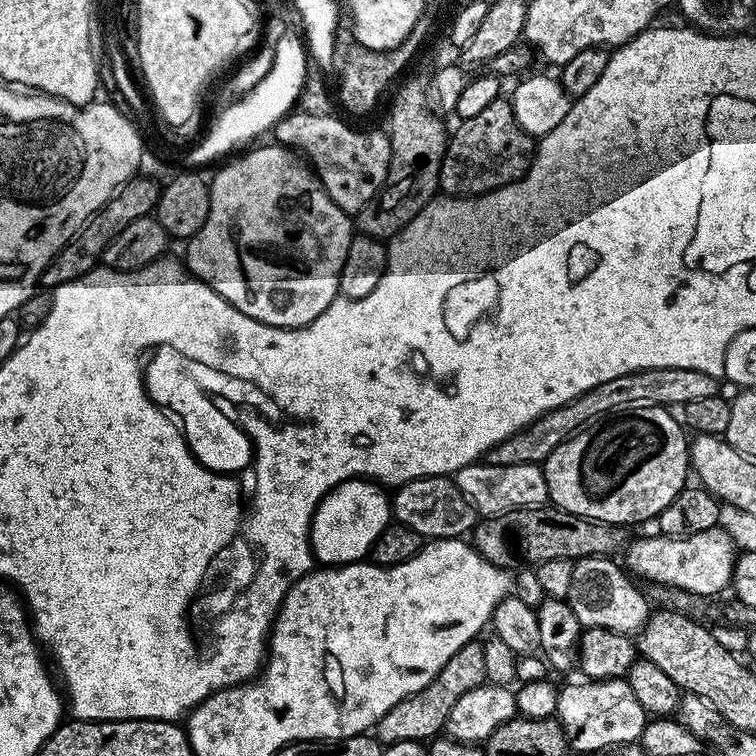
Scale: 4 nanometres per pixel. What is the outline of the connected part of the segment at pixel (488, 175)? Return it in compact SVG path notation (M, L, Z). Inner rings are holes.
M507 99L490 102L486 110L474 114L474 118L460 120L457 125L456 133L453 131L448 137L448 148L444 152L444 161L440 167L439 191L444 196L484 196L496 188L504 188L516 180L521 180L528 173L534 155L534 140L518 126L511 103Z

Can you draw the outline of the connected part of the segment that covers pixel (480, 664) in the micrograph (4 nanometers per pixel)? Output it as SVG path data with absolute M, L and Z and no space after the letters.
M474 639L474 648L468 650L468 654L458 654L456 659L456 668L448 668L446 672L439 672L434 678L434 682L427 684L418 694L410 694L402 698L404 703L404 714L400 718L392 718L386 722L378 721L374 729L375 739L379 740L381 745L393 744L394 742L421 742L431 741L433 738L441 735L445 731L450 710L458 703L458 698L462 694L470 694L470 690L479 688L485 683L486 665L482 650L483 643L479 639Z

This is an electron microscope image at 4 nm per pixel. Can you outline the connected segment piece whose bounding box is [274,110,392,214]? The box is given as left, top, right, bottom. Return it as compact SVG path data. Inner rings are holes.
M293 110L276 123L274 140L306 158L334 203L342 211L355 214L361 212L371 200L377 199L380 189L388 181L392 147L387 131L359 132L347 124L347 119L339 120L330 115Z

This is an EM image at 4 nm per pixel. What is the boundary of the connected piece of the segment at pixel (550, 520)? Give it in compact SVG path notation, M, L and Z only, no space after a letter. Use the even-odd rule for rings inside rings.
M545 506L538 509L518 508L514 512L503 512L501 516L481 519L471 529L470 543L477 554L495 568L512 570L515 564L535 566L554 558L573 562L587 556L612 558L617 555L615 552L625 551L629 543L628 532L629 529L622 524L598 522L555 506Z

